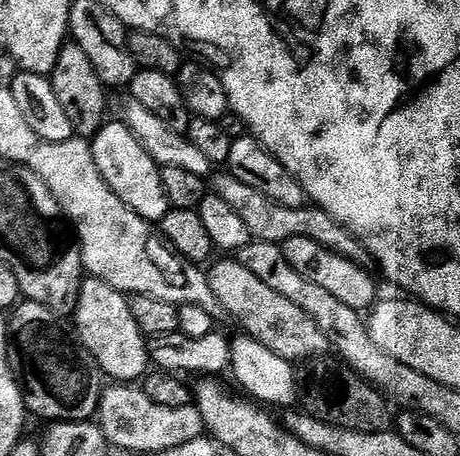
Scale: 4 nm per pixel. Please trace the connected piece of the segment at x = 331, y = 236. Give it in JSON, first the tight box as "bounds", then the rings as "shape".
{"bounds":[209,173,365,263],"shape":[[[218,173],[212,174],[209,179],[209,187],[245,223],[245,229],[249,229],[252,240],[281,245],[285,241],[289,241],[289,237],[309,237],[323,247],[327,247],[330,251],[335,251],[338,255],[344,255],[346,259],[353,260],[354,263],[364,262],[365,252],[359,240],[350,235],[330,215],[327,215],[314,205],[304,205],[297,209],[289,209],[288,207],[271,203],[264,195],[257,193],[257,189],[249,189],[249,185],[241,185],[241,181],[237,181],[237,177],[226,173],[220,173],[220,175]]]}

